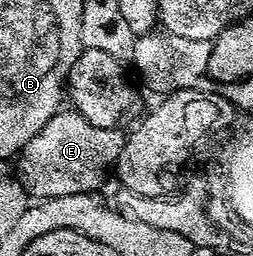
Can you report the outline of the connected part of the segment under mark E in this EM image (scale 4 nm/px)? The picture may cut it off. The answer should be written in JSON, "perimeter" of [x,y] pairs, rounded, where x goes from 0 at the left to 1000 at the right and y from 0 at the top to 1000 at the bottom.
{"perimeter":[[[277,426],[233,430],[150,508],[63,602],[71,668],[103,715],[134,730],[134,777],[217,777],[273,762],[348,762],[419,699],[419,668],[466,633],[486,516],[427,496],[368,496]]]}

